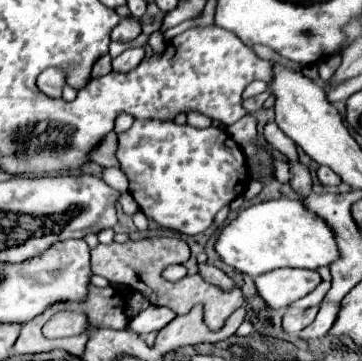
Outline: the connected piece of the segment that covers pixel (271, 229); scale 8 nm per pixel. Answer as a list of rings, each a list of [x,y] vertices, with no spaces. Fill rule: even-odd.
[[[269,200],[253,204],[239,212],[239,216],[227,224],[215,244],[219,256],[235,270],[259,276],[277,268],[311,268],[331,266],[339,258],[335,234],[327,222],[315,212],[309,212],[301,200]]]

